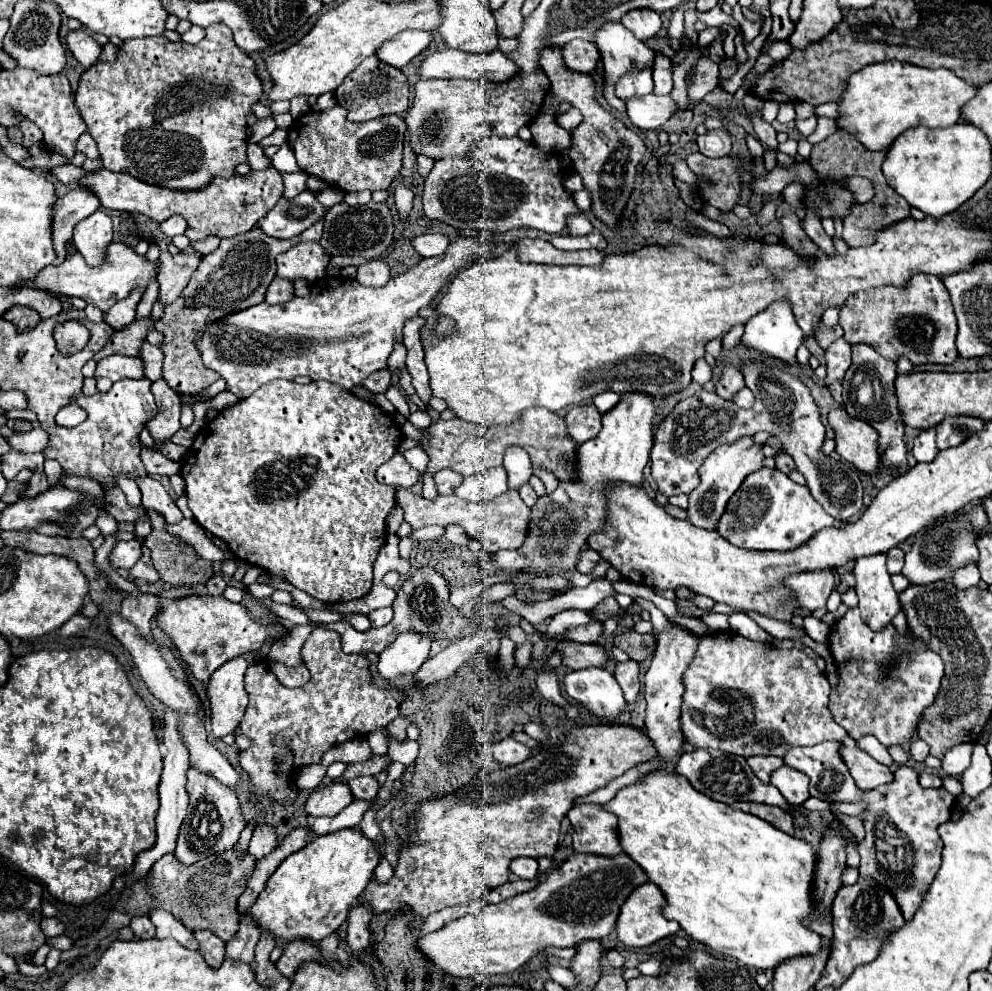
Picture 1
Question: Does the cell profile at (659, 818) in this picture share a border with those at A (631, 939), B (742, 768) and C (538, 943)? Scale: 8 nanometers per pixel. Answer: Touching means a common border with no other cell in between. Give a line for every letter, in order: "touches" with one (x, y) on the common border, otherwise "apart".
A: touches (664, 904)
B: touches (701, 792)
C: touches (637, 864)

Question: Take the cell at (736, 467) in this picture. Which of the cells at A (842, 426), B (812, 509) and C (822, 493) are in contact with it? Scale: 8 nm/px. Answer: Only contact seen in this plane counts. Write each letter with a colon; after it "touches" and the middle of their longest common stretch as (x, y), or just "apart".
A: apart
B: touches (733, 494)
C: touches (709, 454)

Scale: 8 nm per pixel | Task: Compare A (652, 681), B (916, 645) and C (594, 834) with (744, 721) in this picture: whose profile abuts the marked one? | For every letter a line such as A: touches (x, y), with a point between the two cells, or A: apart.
A: touches (683, 689)
B: touches (831, 714)
C: apart

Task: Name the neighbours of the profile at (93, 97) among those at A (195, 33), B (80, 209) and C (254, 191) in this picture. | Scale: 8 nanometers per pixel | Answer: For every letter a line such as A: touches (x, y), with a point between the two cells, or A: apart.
A: touches (197, 43)
B: apart
C: touches (164, 186)

